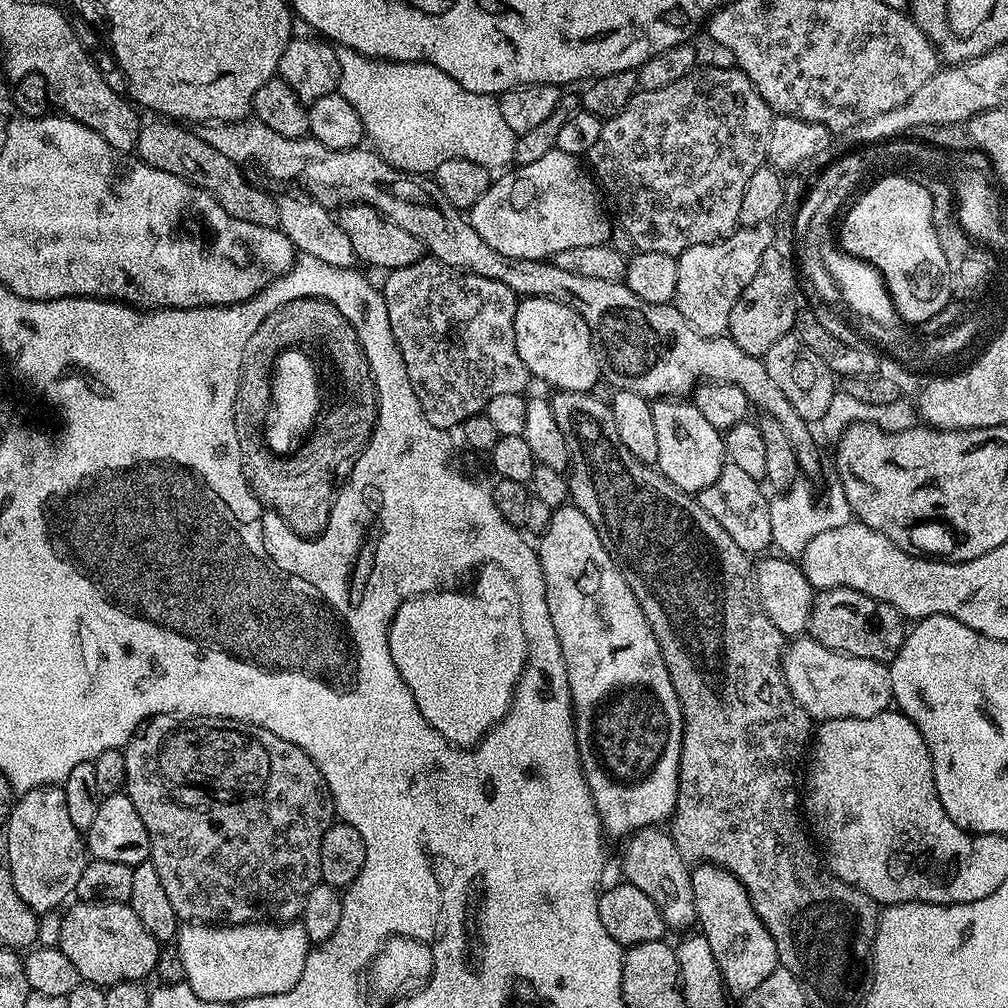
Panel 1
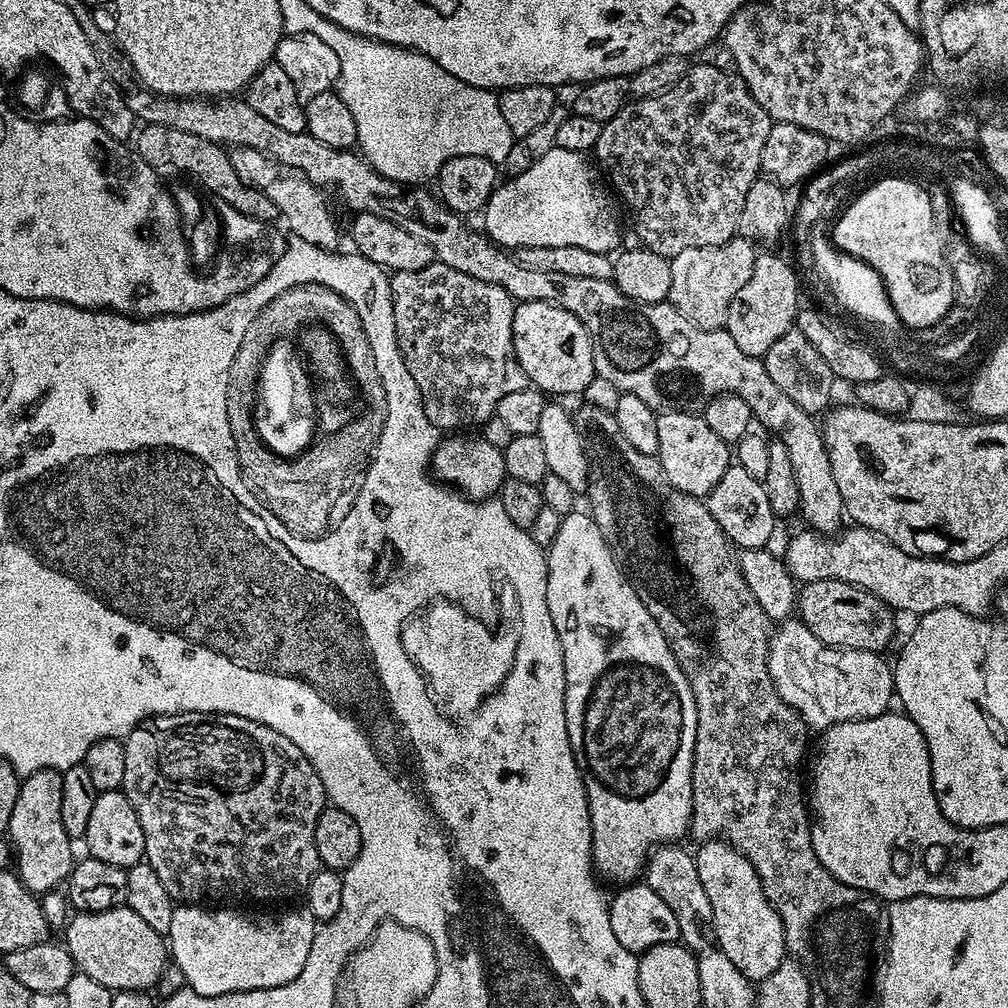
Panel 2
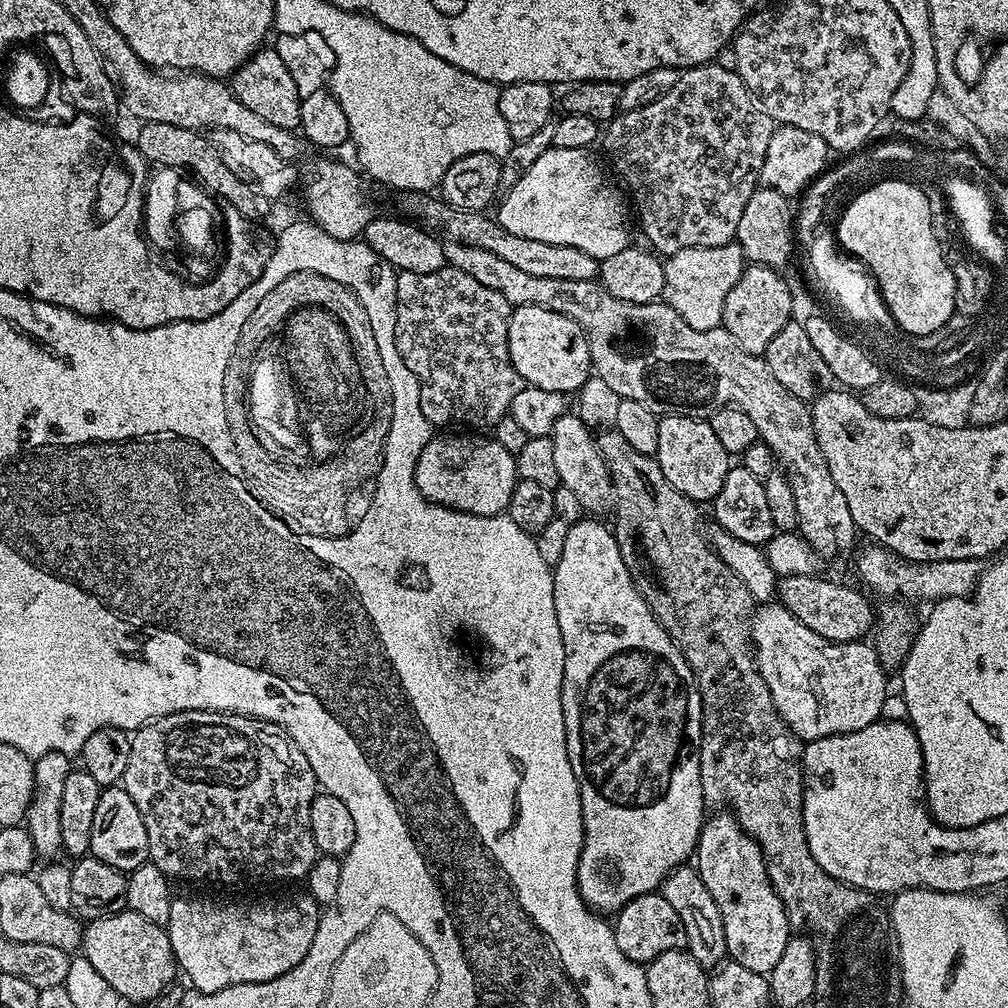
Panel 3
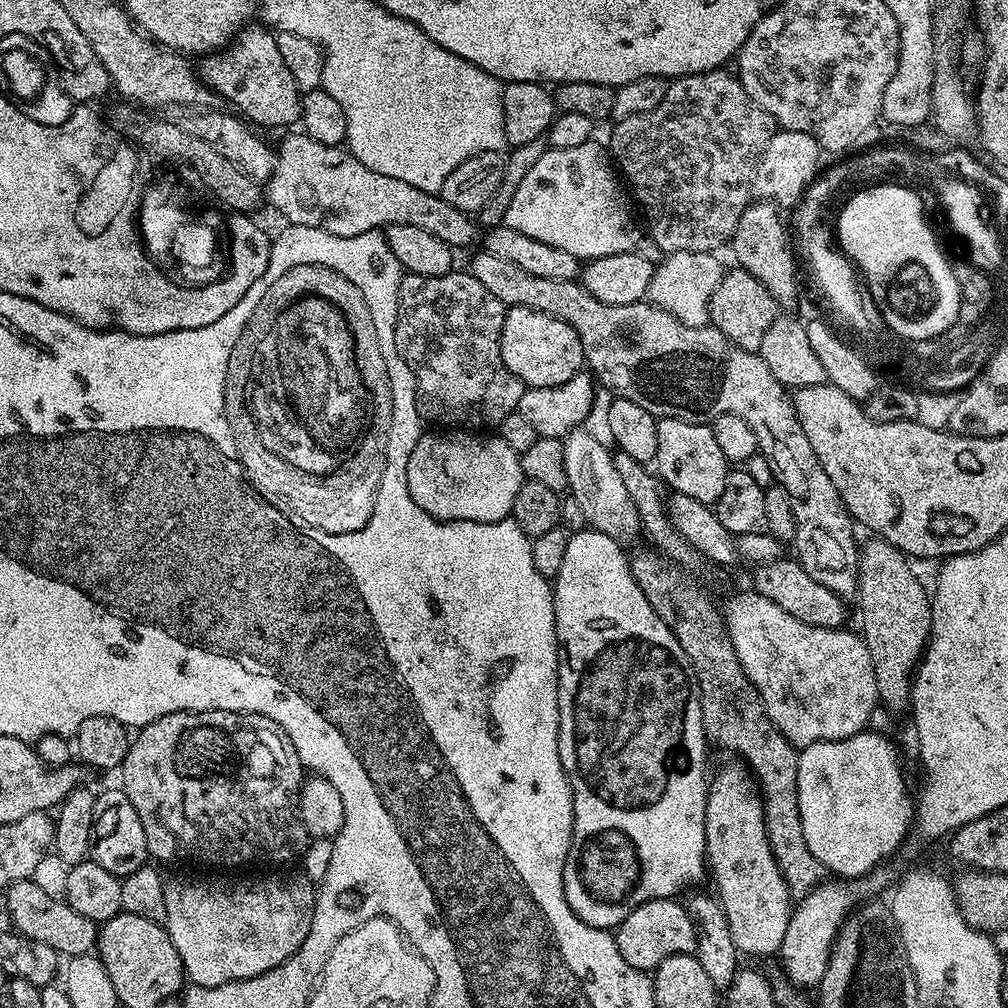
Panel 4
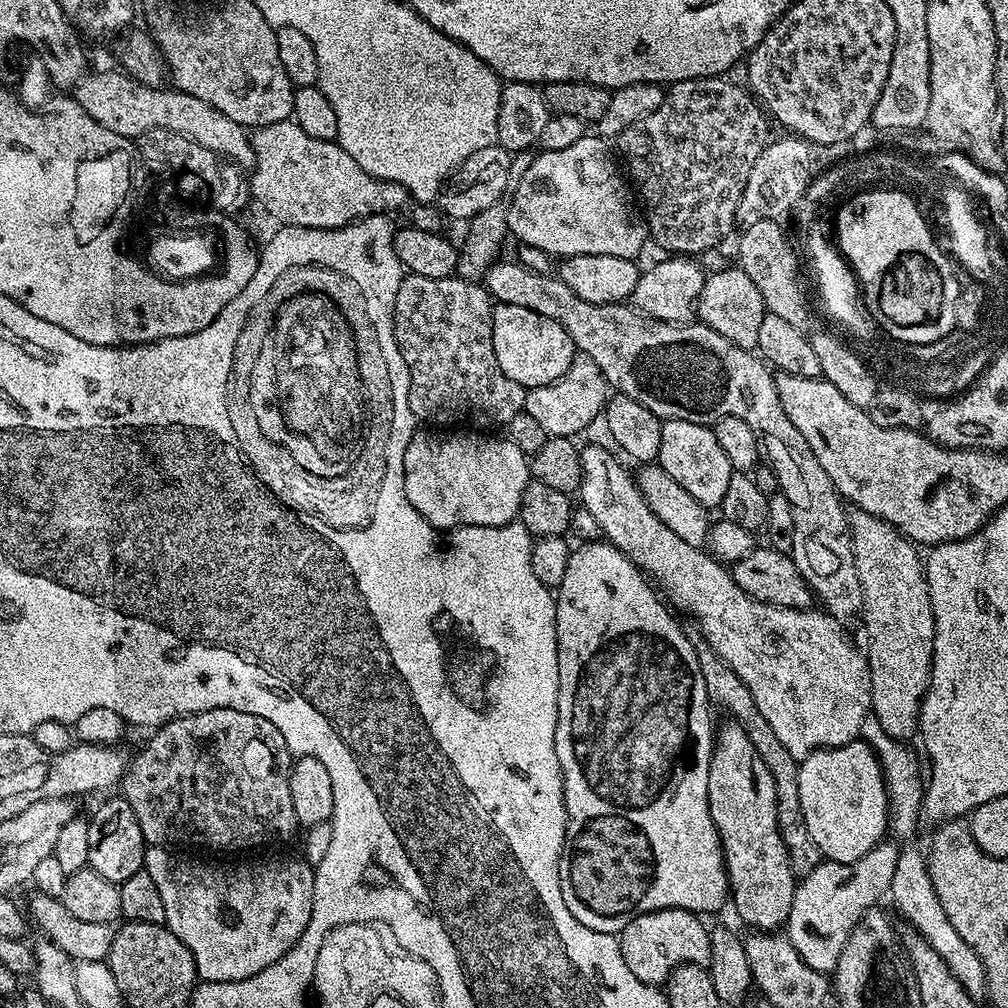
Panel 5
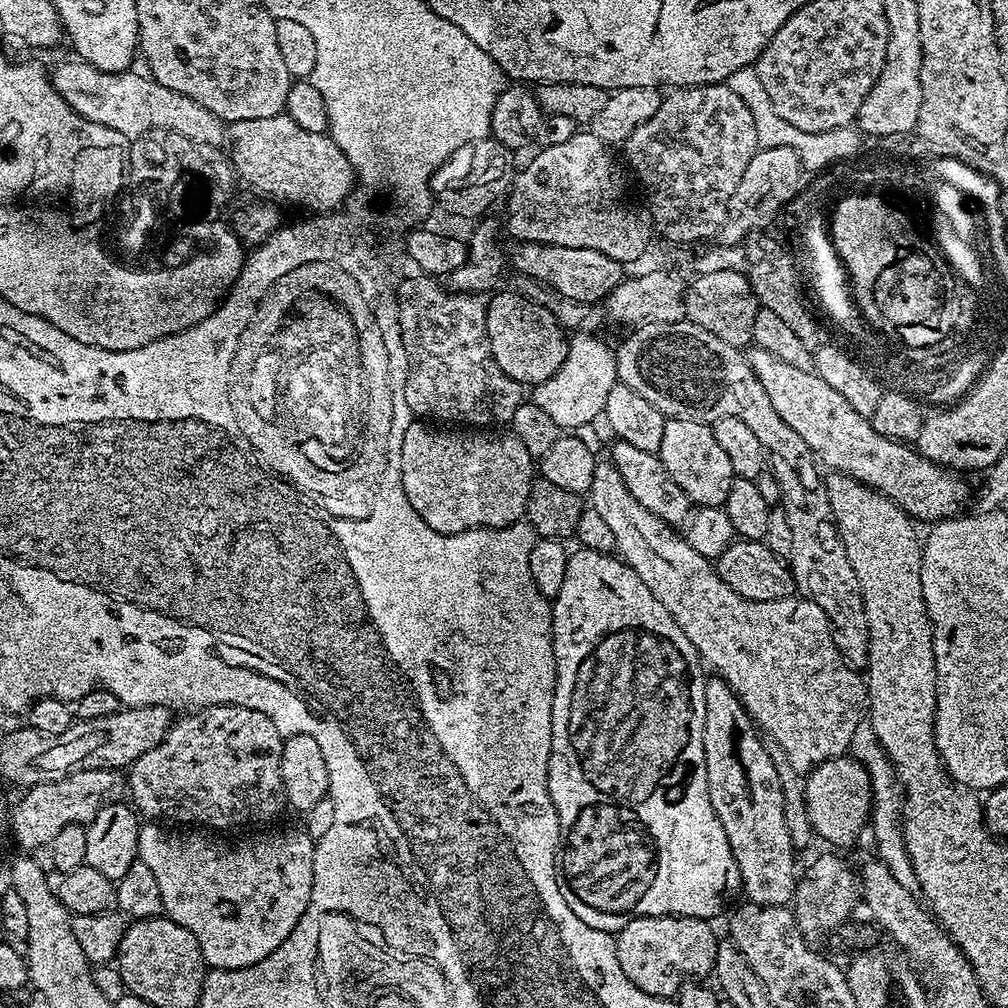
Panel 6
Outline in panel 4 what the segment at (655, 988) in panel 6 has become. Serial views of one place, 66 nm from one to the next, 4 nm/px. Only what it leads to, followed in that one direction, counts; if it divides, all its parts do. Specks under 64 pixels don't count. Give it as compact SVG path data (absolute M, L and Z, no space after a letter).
M676 898L642 902L642 906L635 908L615 929L614 935L622 958L626 958L626 962L639 972L651 973L659 964L666 962L666 958L696 951L696 927L692 925L687 907Z

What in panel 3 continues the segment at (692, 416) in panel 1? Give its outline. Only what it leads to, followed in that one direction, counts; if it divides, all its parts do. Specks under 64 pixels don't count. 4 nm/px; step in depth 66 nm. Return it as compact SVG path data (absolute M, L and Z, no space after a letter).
M661 416L658 426L658 450L655 459L666 474L666 482L686 498L697 502L710 502L722 490L730 467L728 451L714 434L711 423L704 418L689 416Z

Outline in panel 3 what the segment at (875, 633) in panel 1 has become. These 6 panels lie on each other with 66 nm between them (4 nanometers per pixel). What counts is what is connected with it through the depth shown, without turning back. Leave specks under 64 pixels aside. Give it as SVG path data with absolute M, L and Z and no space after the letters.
M794 574L783 577L778 584L778 600L802 626L822 634L830 642L845 644L851 640L860 640L873 631L874 604L863 596L859 587L851 588L848 584L839 584L836 580L827 580L821 574Z

